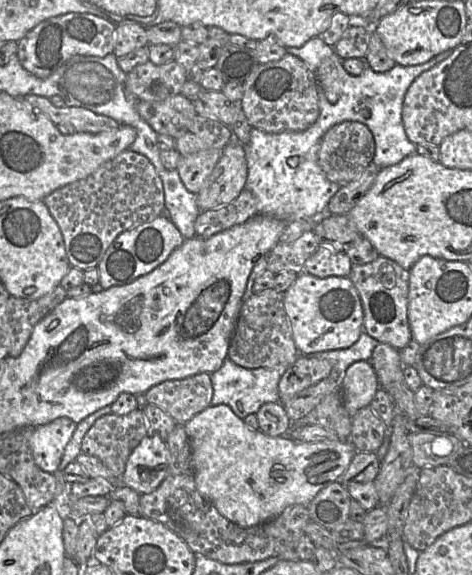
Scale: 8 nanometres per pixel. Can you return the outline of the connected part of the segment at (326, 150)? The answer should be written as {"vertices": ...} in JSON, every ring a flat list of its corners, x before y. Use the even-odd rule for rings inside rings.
{"vertices":[[344,121,331,127,322,137,318,151,318,164,326,177,340,186,356,179,373,162,375,142,366,125,356,121]]}

